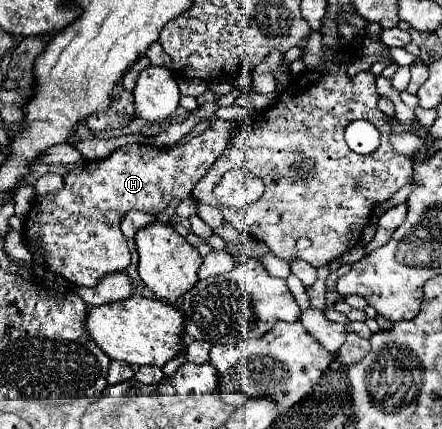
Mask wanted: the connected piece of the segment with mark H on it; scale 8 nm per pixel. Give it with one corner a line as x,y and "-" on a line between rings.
211,120
211,128
205,130
201,136
195,136
187,142
187,146
171,146
171,148
155,148
155,146
141,146
141,144
127,144
117,148
111,156
103,160
91,160
83,166
77,166
71,174
65,176
65,186
61,192
49,198
35,200
31,212
23,224
23,238
27,246
43,256
43,264
53,272
63,276
75,286
89,286
93,288
101,276
109,272
127,270
131,264
127,240
119,228
119,220
125,212
138,210
159,214
173,198
185,200
189,198
193,186
205,176
209,166
221,156
221,152
231,144
237,128
233,122
225,120

